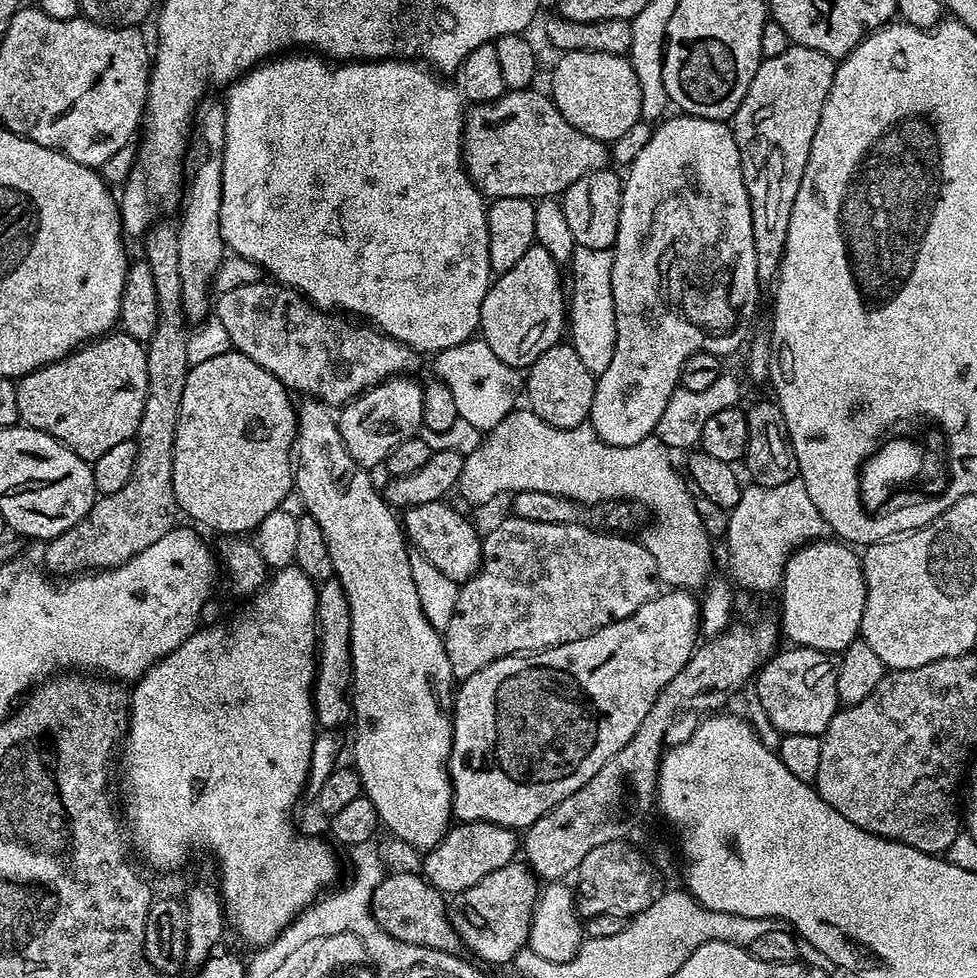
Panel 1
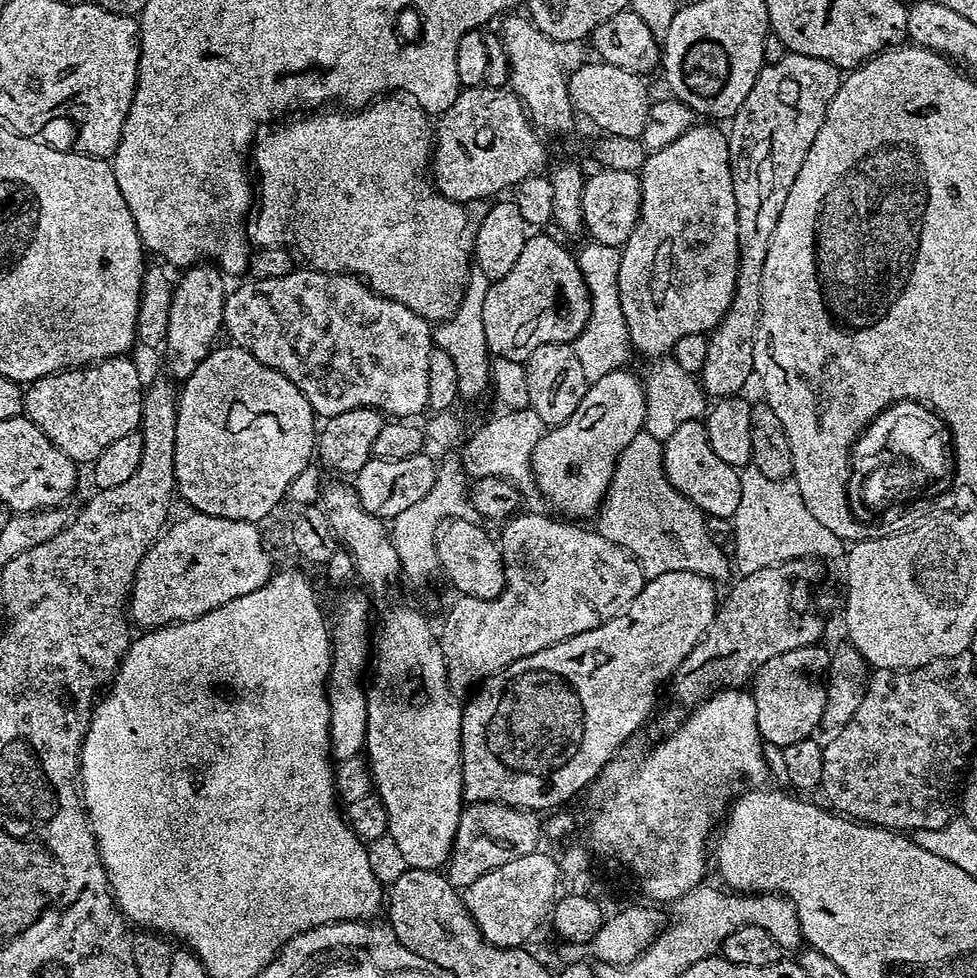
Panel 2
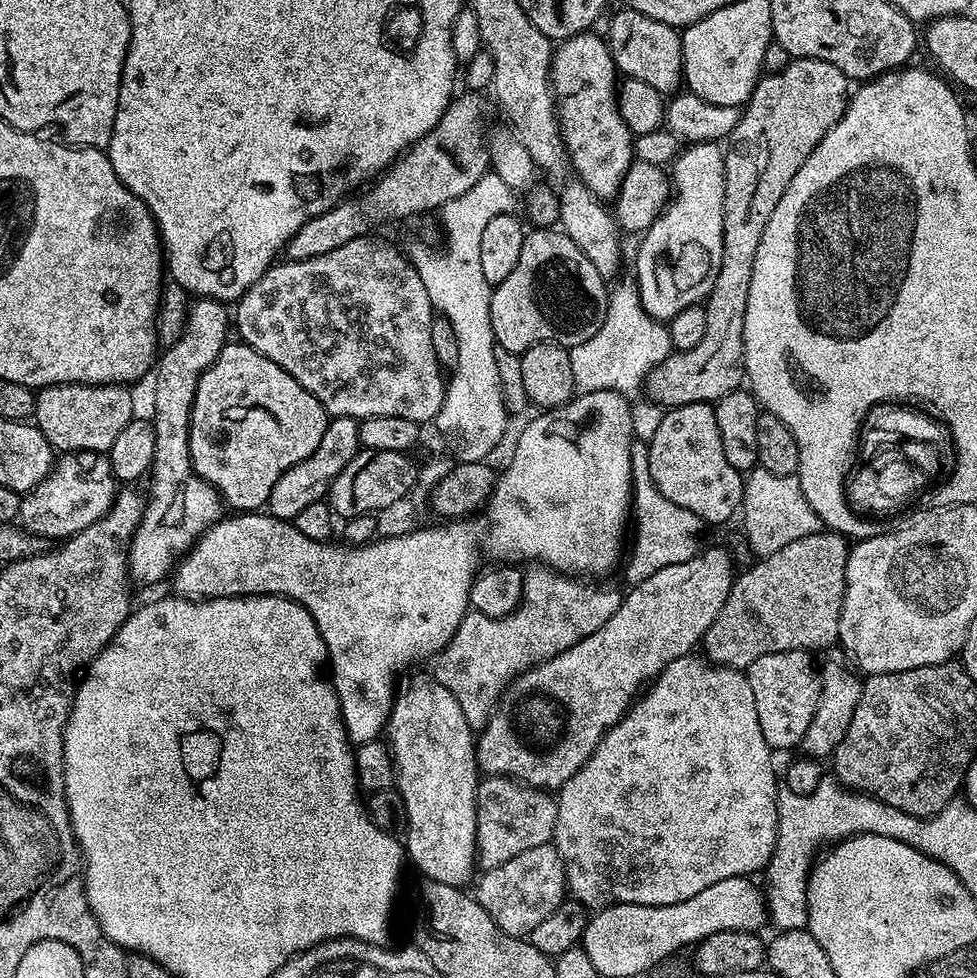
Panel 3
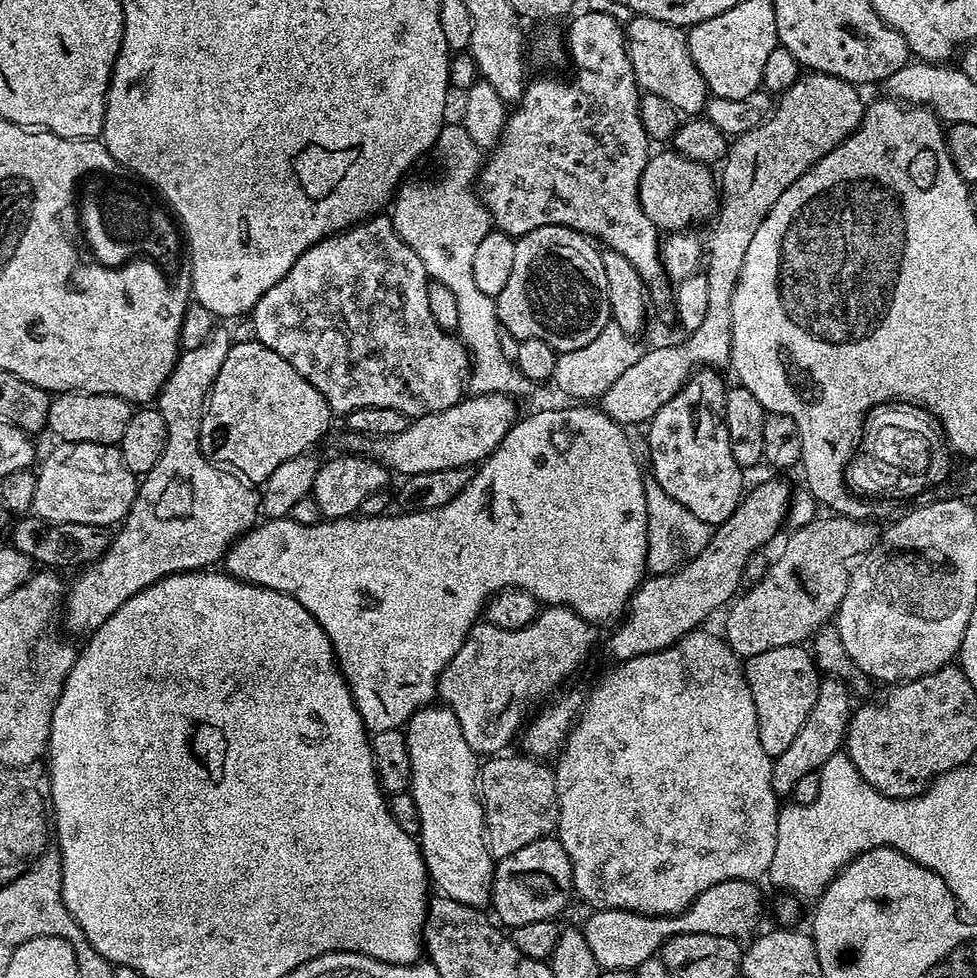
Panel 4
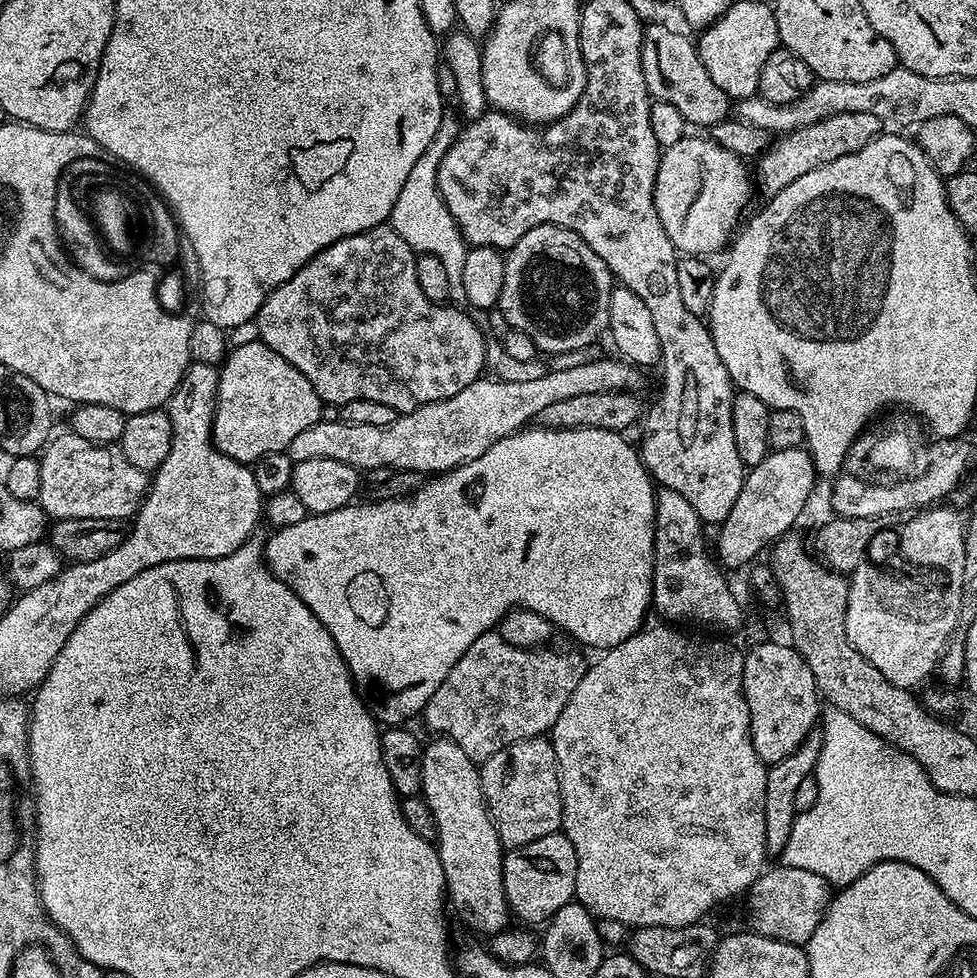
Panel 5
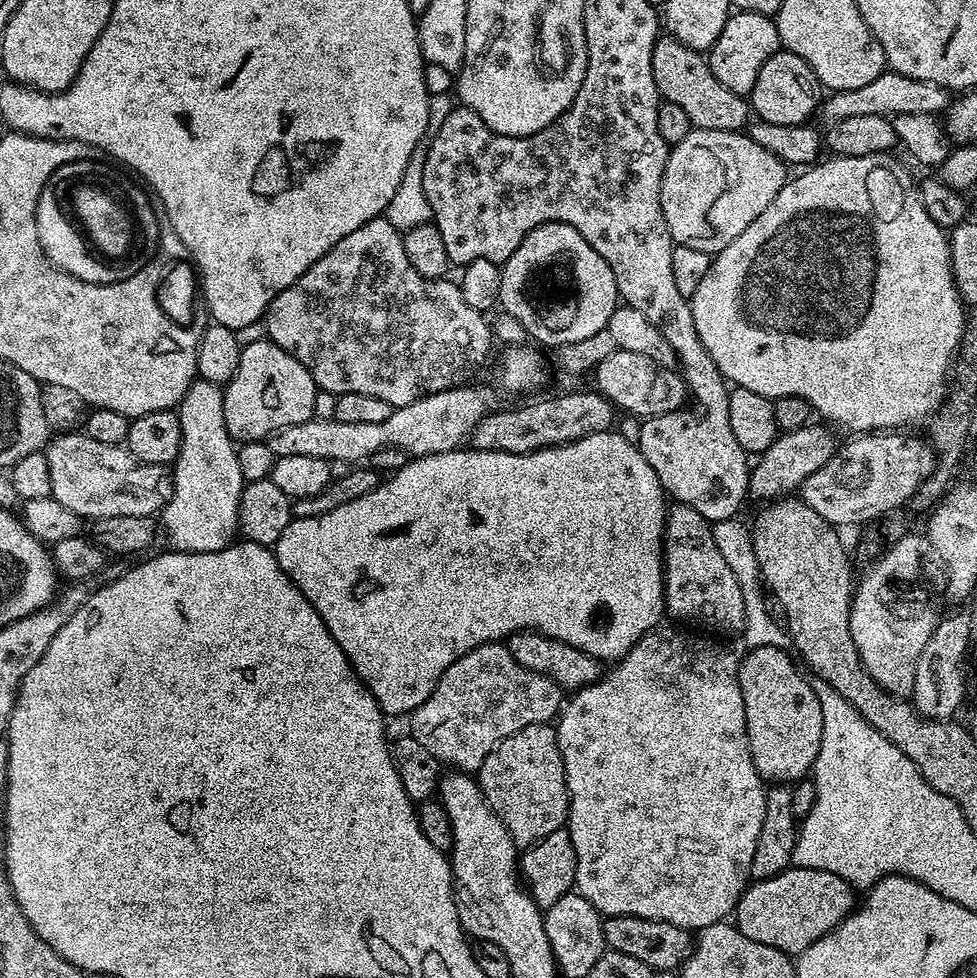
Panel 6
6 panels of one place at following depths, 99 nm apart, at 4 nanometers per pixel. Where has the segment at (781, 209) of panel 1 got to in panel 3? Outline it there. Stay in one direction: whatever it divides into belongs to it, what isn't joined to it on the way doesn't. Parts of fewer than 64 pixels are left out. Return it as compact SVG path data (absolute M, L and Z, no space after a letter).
M789 59L786 70L761 75L756 89L747 104L743 105L738 126L726 141L724 152L724 241L722 242L722 266L703 305L706 314L706 334L694 350L673 351L646 379L646 395L649 401L665 409L687 404L712 404L730 394L745 383L744 375L744 322L746 320L746 294L750 290L750 274L754 274L754 254L758 254L758 242L762 242L762 230L774 214L790 178L798 174L802 162L810 158L814 146L842 118L850 99L850 81L830 62L821 60Z

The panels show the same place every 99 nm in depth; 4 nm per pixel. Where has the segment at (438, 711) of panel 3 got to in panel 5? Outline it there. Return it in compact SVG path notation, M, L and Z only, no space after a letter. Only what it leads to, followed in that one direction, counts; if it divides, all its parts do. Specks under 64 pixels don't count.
M432 738L423 745L421 758L421 789L424 801L434 810L434 822L438 822L438 845L444 886L447 899L456 907L456 912L476 932L491 934L503 932L510 924L510 909L504 899L504 854L505 847L500 843L492 817L488 815L488 803L484 800L480 785L480 769L477 761L466 758L466 750L453 740Z

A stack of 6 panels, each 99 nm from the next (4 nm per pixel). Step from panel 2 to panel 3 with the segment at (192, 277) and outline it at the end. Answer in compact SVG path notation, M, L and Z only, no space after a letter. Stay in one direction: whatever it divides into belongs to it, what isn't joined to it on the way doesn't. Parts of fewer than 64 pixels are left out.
M193 299L188 310L188 321L182 338L178 338L178 342L174 342L174 346L163 349L154 364L156 385L152 388L153 408L150 413L156 435L154 438L154 462L150 473L152 489L147 489L144 513L138 522L138 530L132 535L132 541L128 547L128 574L137 585L139 585L138 583L156 584L159 580L167 581L182 557L195 546L196 539L211 524L217 524L226 512L219 492L211 488L199 474L192 471L192 459L188 445L196 387L204 371L216 361L218 354L224 349L230 336L230 312L229 309L227 312L224 308L227 307L223 300Z

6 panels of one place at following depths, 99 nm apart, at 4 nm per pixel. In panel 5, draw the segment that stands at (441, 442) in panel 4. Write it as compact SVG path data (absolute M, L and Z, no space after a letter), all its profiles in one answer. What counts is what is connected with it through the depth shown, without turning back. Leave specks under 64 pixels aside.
M623 358L615 359L588 360L569 368L553 367L542 374L542 378L534 378L534 382L481 378L466 386L466 390L458 390L454 398L430 402L412 412L397 415L390 426L350 426L339 418L322 418L314 426L302 430L286 451L293 462L306 458L334 458L334 462L346 462L346 466L357 470L390 467L396 472L443 474L451 468L474 462L474 458L482 458L494 442L520 431L554 402L581 394L636 390L641 369Z

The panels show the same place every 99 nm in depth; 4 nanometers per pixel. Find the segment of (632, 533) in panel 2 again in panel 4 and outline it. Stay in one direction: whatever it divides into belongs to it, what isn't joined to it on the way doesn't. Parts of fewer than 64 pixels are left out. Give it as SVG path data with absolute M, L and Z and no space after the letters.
M651 474L645 475L644 493L646 494L646 514L648 515L648 567L653 576L664 576L675 572L682 560L702 554L706 542L710 542L713 525L702 522L702 518L694 518L686 506L682 506Z

